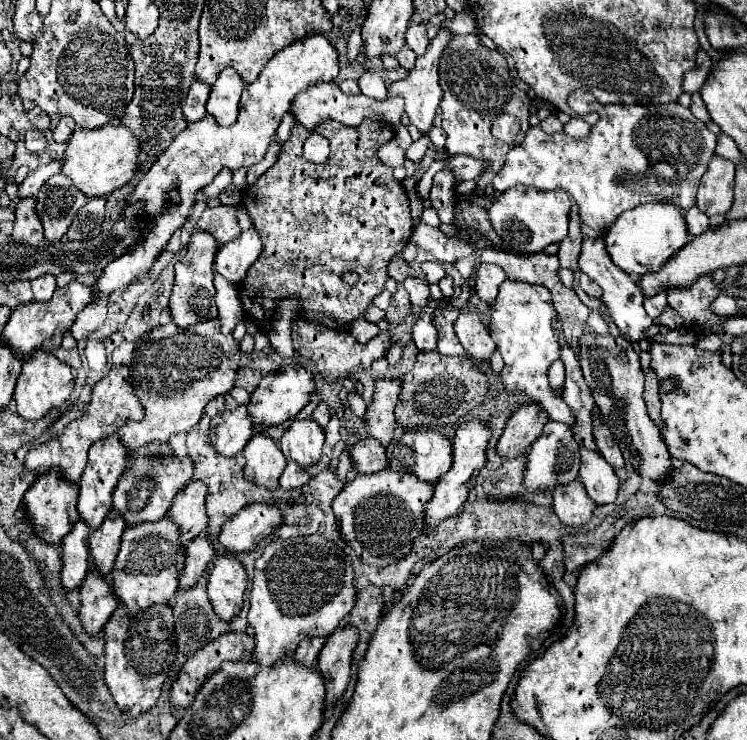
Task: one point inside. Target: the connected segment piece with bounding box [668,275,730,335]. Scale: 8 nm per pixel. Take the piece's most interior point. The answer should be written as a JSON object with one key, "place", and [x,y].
{"place":[694,304]}

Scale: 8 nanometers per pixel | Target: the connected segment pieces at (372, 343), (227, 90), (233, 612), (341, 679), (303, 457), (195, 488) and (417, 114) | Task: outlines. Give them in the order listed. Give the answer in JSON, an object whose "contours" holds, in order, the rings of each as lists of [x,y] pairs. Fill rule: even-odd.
{"contours":[[[[296,319],[292,321],[292,339],[294,339],[294,349],[302,357],[316,363],[318,373],[326,383],[336,383],[340,379],[338,371],[368,369],[374,361],[378,361],[380,357],[386,355],[390,341],[392,341],[388,331],[380,331],[380,335],[376,335],[366,345],[362,345],[346,331],[336,331],[336,329],[328,329],[328,327],[320,327],[320,325],[308,325],[308,321],[296,321]]],[[[226,67],[216,83],[212,85],[206,111],[220,123],[220,125],[232,125],[238,117],[238,101],[242,93],[244,81],[240,73],[234,67]]],[[[230,555],[216,557],[208,573],[208,599],[222,621],[230,621],[240,613],[246,585],[246,571],[240,561]]],[[[346,625],[336,629],[326,639],[318,655],[318,671],[322,673],[326,685],[326,705],[336,703],[350,681],[350,663],[354,647],[356,647],[356,629]]],[[[294,421],[280,439],[280,451],[288,461],[298,463],[300,467],[310,467],[320,461],[324,445],[322,427],[312,421]]],[[[190,481],[188,487],[176,495],[168,511],[168,517],[180,529],[182,543],[188,543],[194,537],[198,537],[208,525],[208,517],[204,511],[204,497],[206,497],[204,485]]],[[[440,29],[438,35],[428,45],[426,53],[416,59],[416,65],[414,65],[414,69],[408,71],[408,77],[402,79],[402,81],[392,83],[388,87],[388,93],[392,93],[392,97],[394,95],[402,95],[404,97],[404,101],[406,101],[406,115],[408,115],[410,123],[416,125],[422,133],[426,133],[432,127],[438,103],[442,99],[442,89],[440,89],[440,81],[438,81],[438,63],[440,63],[440,57],[442,57],[444,49],[450,45],[450,41],[452,41],[452,33],[448,29]]]]}

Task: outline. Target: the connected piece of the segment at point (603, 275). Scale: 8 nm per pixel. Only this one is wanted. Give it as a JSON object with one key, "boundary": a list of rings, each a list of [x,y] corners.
{"boundary":[[[584,237],[582,253],[580,253],[580,271],[586,273],[590,279],[594,279],[602,287],[602,291],[604,291],[602,301],[608,305],[614,323],[622,331],[622,337],[628,341],[630,339],[640,341],[642,337],[646,337],[644,329],[650,325],[650,317],[642,307],[644,293],[640,293],[640,287],[632,281],[632,277],[628,273],[624,273],[622,269],[616,269],[616,265],[612,265],[612,259],[608,257],[608,251],[606,251],[606,245],[602,239]]]}

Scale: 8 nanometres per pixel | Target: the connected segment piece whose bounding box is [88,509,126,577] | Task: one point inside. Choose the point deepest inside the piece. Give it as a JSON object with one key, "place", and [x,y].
{"place":[104,543]}

